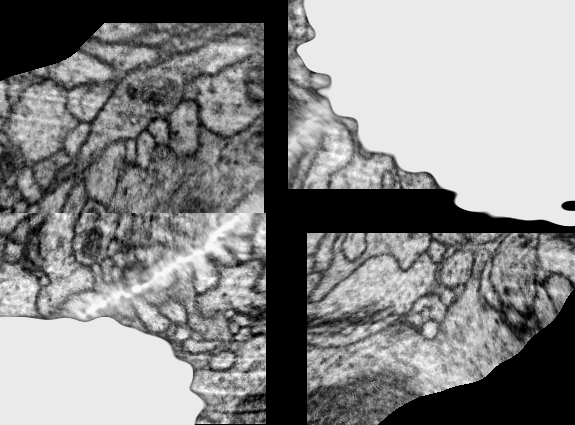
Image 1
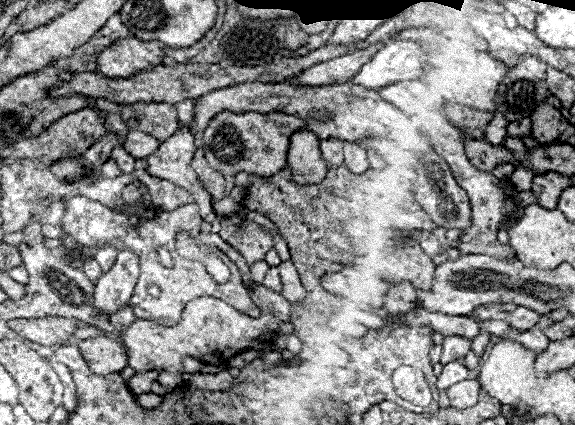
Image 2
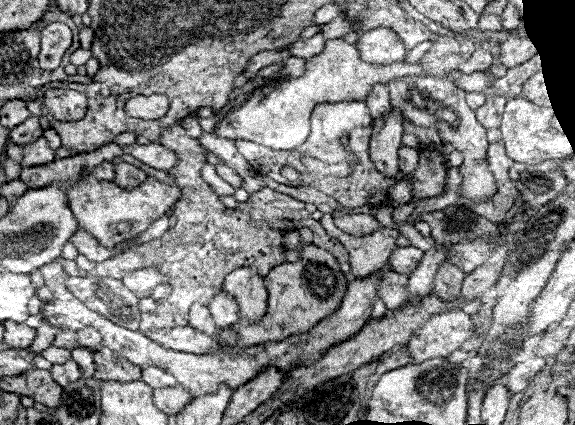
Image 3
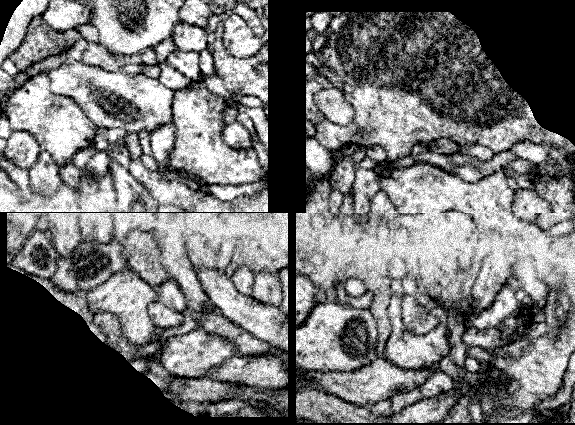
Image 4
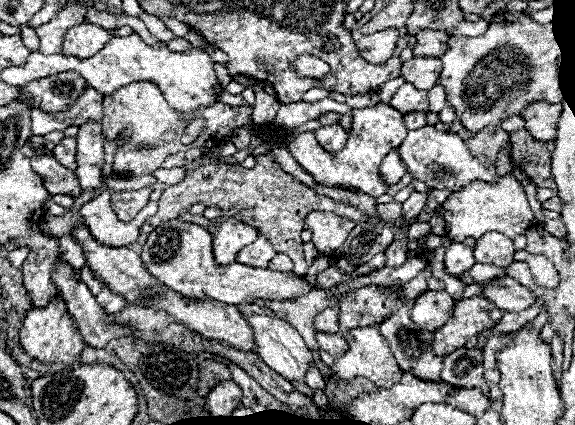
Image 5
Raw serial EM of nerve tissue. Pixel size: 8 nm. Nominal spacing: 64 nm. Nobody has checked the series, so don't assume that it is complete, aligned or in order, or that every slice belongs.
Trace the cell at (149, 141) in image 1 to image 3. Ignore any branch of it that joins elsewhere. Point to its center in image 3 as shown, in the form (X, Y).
(200, 316)

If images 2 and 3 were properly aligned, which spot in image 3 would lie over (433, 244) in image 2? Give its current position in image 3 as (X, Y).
(95, 252)

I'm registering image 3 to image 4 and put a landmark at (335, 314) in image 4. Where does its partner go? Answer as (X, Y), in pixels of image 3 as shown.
(288, 268)

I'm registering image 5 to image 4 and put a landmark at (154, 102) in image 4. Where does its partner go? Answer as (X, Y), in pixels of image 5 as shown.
(414, 149)

